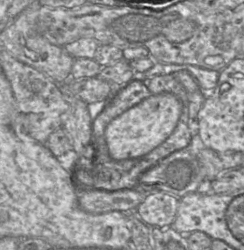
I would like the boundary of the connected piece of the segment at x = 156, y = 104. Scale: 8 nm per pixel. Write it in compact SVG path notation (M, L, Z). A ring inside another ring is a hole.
M172 93L151 95L129 108L106 127L103 145L113 160L122 161L144 156L162 144L174 131L183 111L180 99Z

